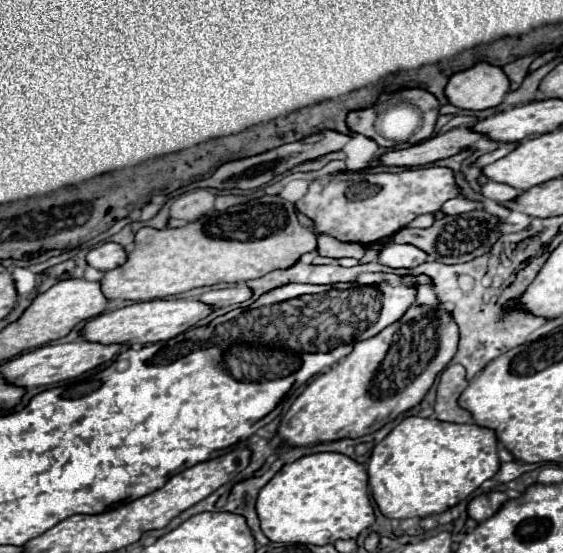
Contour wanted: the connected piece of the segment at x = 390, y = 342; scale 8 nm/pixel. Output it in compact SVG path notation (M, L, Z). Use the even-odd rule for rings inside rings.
M410 307L402 319L380 331L376 337L356 343L352 353L344 357L330 371L318 375L292 403L288 413L282 417L278 435L290 447L308 447L314 443L330 443L340 439L358 439L382 429L386 423L394 421L398 415L416 407L428 389L432 387L436 375L446 369L458 347L458 327L450 313L440 307Z

